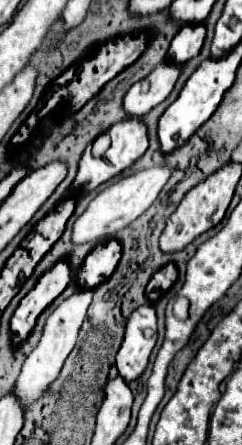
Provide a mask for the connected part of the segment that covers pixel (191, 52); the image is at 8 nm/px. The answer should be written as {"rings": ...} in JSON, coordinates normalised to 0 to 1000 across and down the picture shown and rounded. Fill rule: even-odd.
{"rings":[[[831,52],[756,56],[740,65],[740,74],[715,83],[682,137],[756,151],[773,137],[789,137],[798,128],[822,124],[831,106],[839,106],[839,88],[847,88],[847,61]]]}

